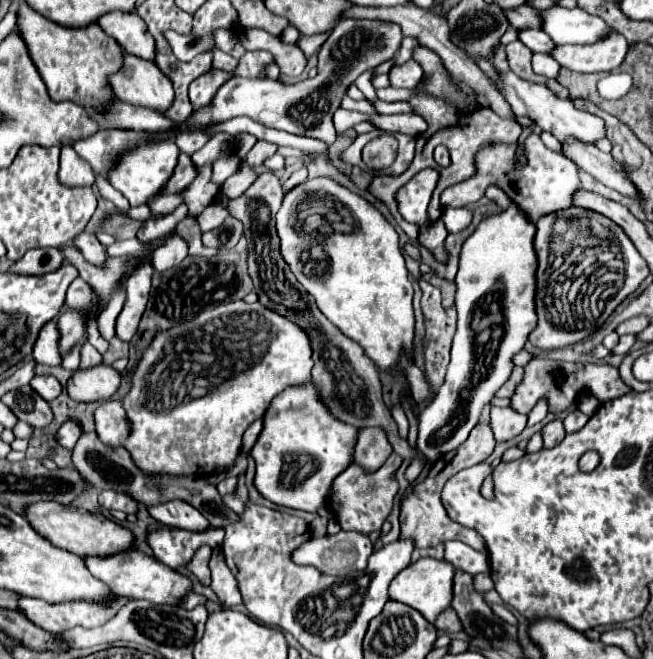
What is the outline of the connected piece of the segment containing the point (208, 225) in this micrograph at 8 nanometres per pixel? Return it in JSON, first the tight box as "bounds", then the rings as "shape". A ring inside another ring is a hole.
{"bounds":[198,203,228,231],"shape":[[[214,203],[212,207],[206,207],[206,211],[198,217],[198,223],[202,231],[210,231],[210,229],[216,229],[220,223],[224,223],[226,217],[228,217],[226,207]]]}

